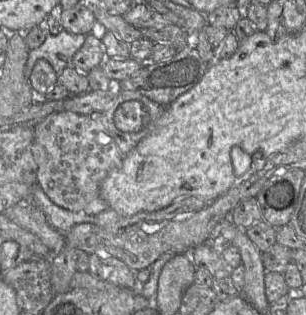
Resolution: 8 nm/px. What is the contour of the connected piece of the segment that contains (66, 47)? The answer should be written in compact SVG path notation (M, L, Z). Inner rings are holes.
M65 30L57 34L48 34L41 46L32 49L24 67L24 77L28 81L37 60L45 59L57 76L67 67L73 67L72 58L85 41L85 34L73 34Z

